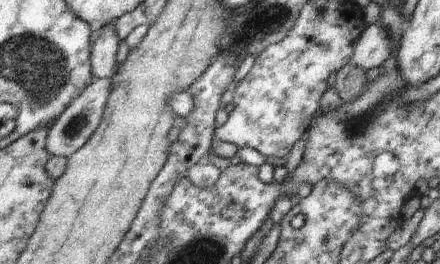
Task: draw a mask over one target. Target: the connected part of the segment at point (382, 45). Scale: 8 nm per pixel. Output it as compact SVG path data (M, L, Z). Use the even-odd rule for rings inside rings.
M371 24L355 43L351 60L355 66L368 71L382 66L391 56L392 51L393 43L389 38L388 30L382 24Z

